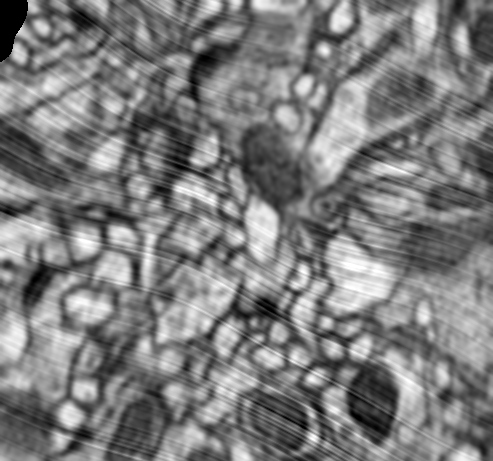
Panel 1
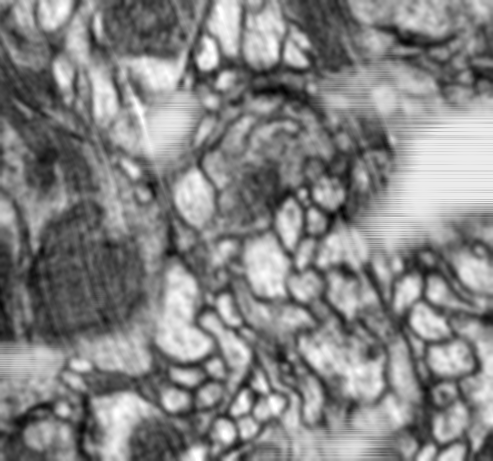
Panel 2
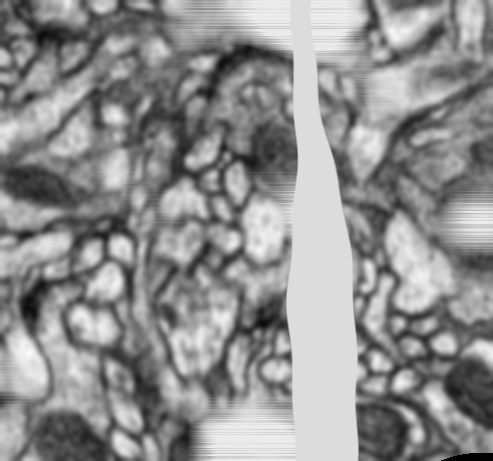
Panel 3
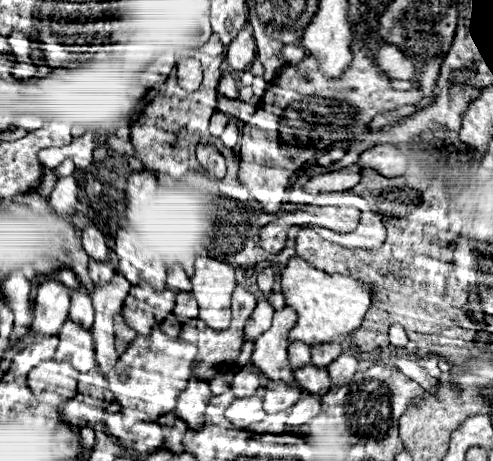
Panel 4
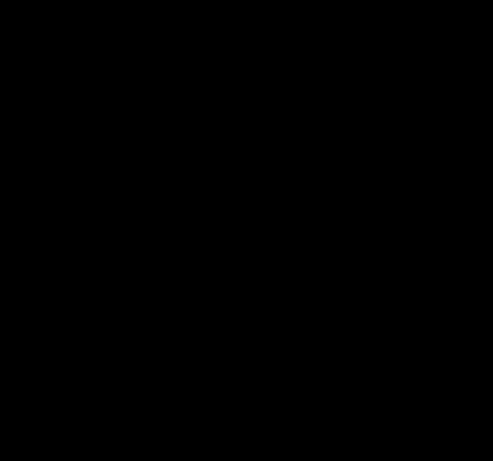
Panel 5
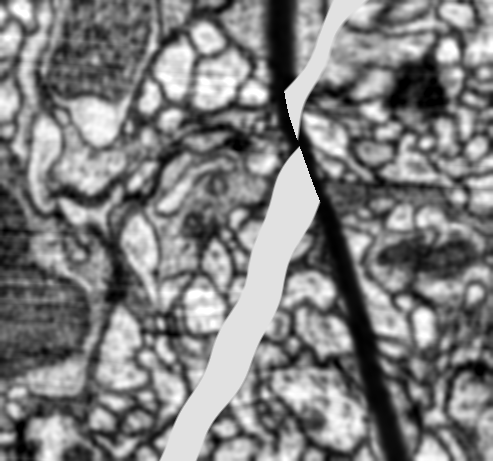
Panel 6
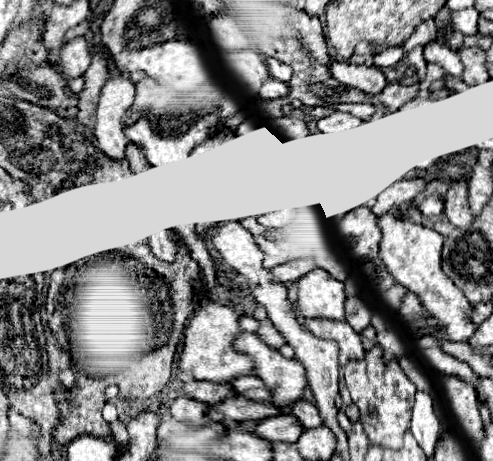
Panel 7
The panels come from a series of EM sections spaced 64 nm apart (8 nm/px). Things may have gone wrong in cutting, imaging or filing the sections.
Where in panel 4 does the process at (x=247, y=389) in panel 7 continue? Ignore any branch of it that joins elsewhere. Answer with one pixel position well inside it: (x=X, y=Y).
(x=299, y=353)

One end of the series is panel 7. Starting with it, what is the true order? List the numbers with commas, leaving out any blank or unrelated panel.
7, 6, 2, 3, 1, 4

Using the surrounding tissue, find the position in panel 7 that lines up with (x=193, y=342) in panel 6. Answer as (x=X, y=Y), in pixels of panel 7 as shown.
(x=307, y=323)

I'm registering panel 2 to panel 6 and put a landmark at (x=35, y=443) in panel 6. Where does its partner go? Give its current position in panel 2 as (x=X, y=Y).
(x=103, y=423)

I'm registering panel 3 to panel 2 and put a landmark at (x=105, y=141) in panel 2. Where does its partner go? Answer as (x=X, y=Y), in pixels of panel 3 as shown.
(x=472, y=86)

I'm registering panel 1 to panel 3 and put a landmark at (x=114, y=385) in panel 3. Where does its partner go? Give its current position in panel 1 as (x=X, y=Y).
(x=82, y=362)

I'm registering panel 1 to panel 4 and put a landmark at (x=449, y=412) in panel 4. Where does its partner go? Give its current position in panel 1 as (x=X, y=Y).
(x=444, y=438)

